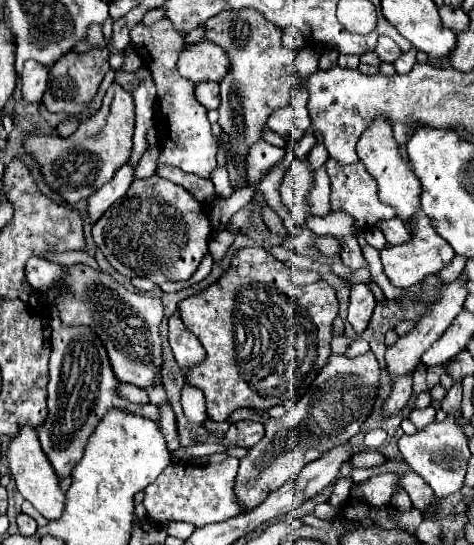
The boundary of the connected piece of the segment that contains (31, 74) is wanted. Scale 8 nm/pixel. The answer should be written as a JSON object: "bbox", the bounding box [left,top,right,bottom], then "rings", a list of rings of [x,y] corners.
{"bbox":[21,60,49,102],"rings":[[[29,60],[23,66],[21,72],[21,98],[25,102],[39,102],[45,86],[47,86],[47,72],[49,68],[43,64],[35,64],[35,60]]]}

